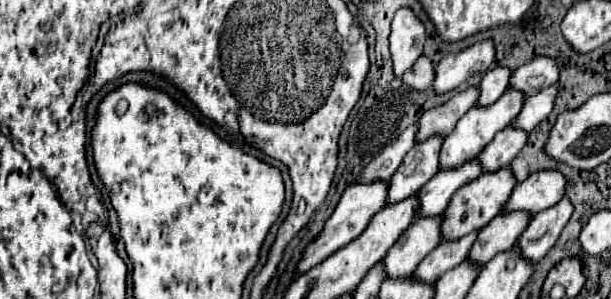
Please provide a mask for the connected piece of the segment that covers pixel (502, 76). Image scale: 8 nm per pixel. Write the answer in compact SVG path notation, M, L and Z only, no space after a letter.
M507 67L491 69L479 83L479 101L477 101L477 105L487 107L487 105L495 103L507 91L509 77L511 77L511 69L507 69Z

